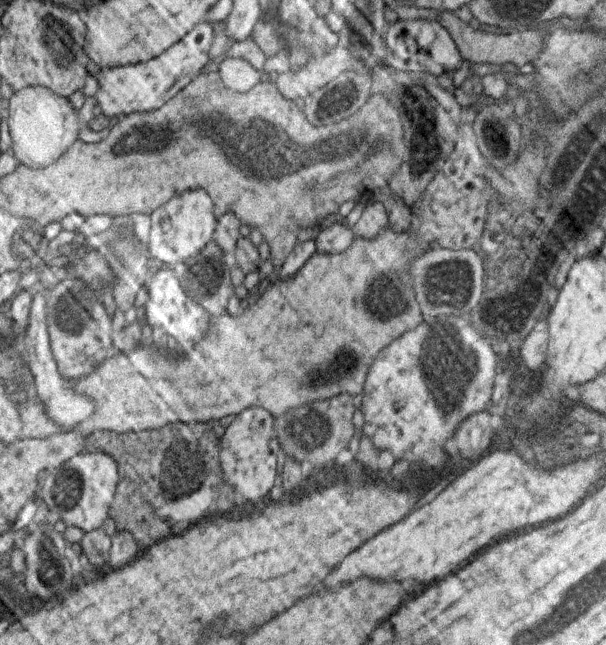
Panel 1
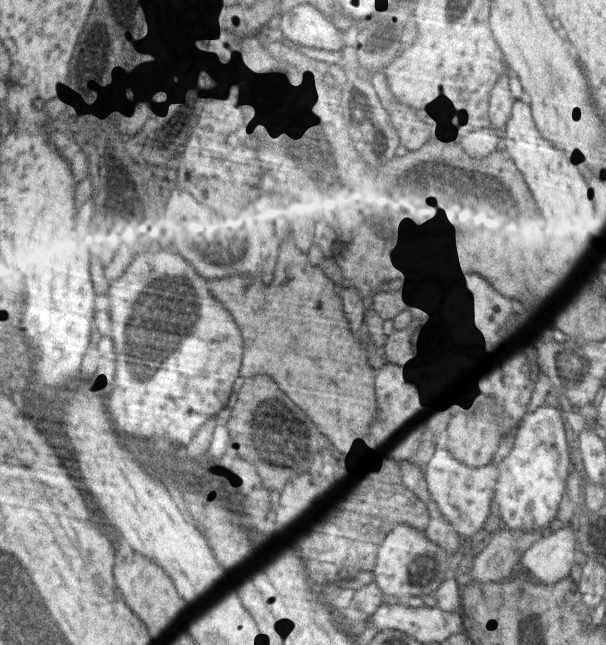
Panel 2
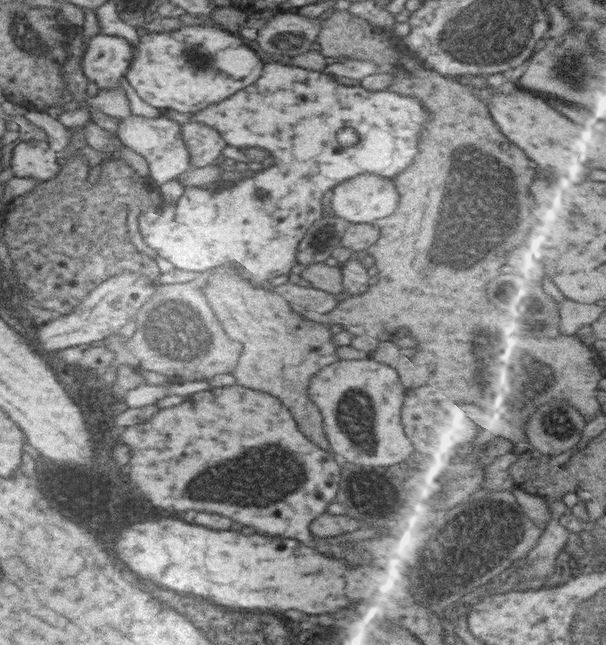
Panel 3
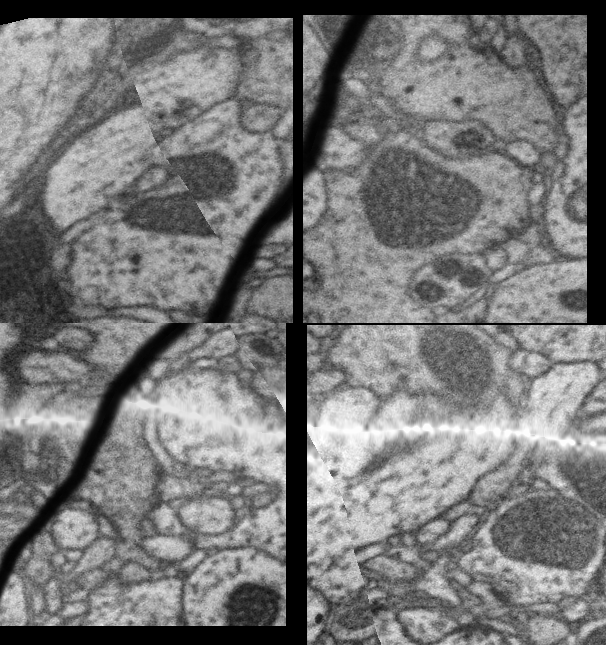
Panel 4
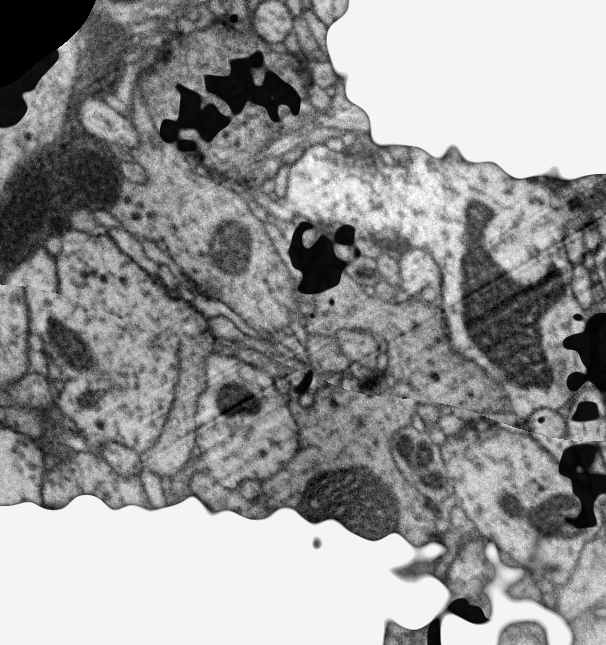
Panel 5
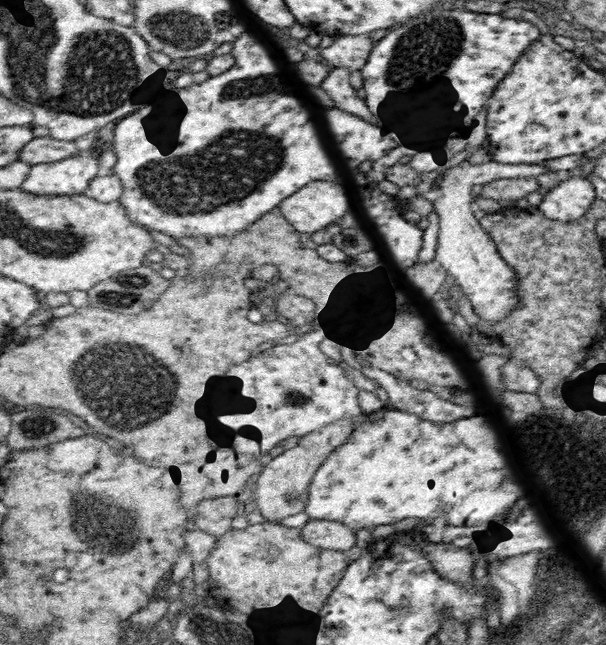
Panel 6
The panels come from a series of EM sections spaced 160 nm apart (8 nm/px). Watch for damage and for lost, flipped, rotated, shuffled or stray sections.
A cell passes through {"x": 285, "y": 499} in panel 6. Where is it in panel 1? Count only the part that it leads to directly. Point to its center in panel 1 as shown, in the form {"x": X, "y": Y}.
{"x": 314, "y": 338}

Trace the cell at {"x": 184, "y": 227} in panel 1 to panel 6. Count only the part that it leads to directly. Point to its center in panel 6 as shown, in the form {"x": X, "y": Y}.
{"x": 316, "y": 206}

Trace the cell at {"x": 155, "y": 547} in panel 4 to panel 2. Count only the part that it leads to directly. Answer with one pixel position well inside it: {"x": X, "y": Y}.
{"x": 461, "y": 494}

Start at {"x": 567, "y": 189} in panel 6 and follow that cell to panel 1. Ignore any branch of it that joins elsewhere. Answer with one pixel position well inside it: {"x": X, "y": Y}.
{"x": 80, "y": 492}

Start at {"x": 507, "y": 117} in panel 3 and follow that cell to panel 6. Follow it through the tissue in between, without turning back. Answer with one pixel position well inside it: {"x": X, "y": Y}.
{"x": 74, "y": 175}

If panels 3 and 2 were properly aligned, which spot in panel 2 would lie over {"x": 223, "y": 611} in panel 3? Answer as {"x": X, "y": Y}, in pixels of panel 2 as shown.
{"x": 7, "y": 343}

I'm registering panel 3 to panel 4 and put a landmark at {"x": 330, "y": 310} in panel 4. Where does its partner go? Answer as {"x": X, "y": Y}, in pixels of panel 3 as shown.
{"x": 397, "y": 302}

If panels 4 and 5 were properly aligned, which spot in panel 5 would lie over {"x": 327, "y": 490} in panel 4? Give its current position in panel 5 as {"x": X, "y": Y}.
{"x": 423, "y": 209}

